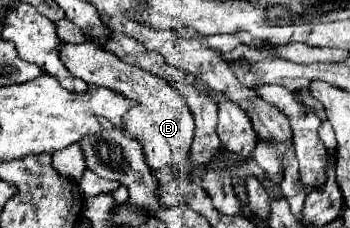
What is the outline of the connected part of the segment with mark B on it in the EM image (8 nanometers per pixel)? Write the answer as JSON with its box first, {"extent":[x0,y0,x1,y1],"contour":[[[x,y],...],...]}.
{"extent":[61,43,193,175],"contour":[[[61,43],[61,59],[71,75],[83,79],[91,87],[107,87],[137,103],[137,107],[133,107],[131,113],[123,117],[123,125],[125,131],[137,137],[139,145],[143,147],[145,163],[149,169],[175,167],[179,169],[179,175],[187,173],[193,141],[193,115],[177,89],[147,71],[139,71],[139,67],[131,67],[107,49],[97,47],[95,43]]]}

